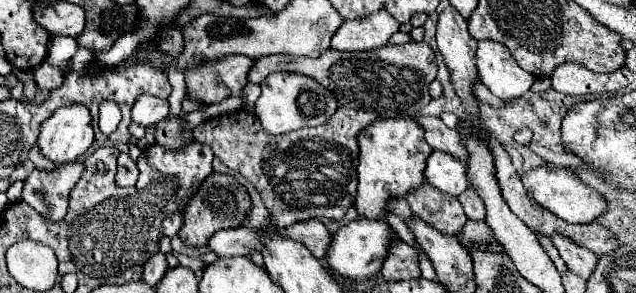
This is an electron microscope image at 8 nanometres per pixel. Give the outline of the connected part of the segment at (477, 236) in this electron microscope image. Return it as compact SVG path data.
M468 220L466 226L464 226L464 232L458 234L458 238L462 240L464 248L470 248L472 244L474 244L474 246L480 246L480 242L490 240L490 248L494 248L494 250L502 250L502 246L498 244L498 240L494 240L494 232L492 232L490 226L484 224L484 222Z

